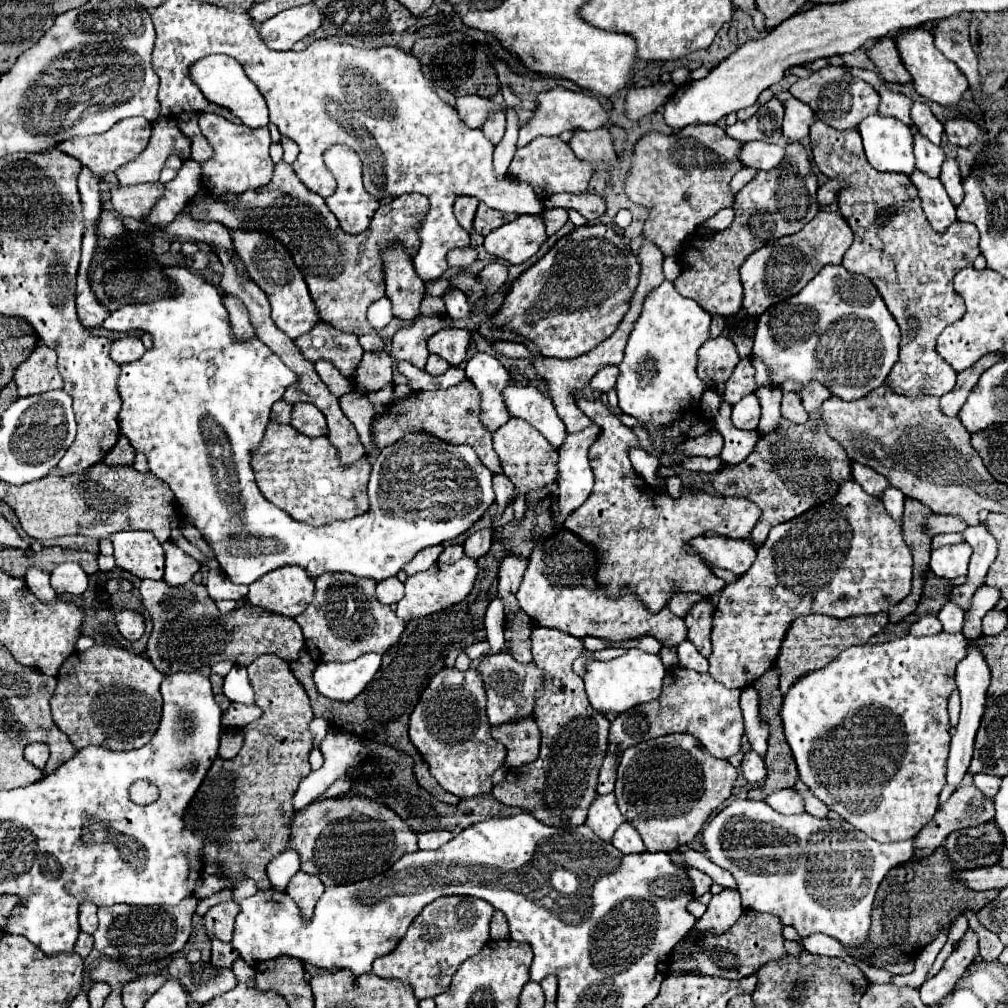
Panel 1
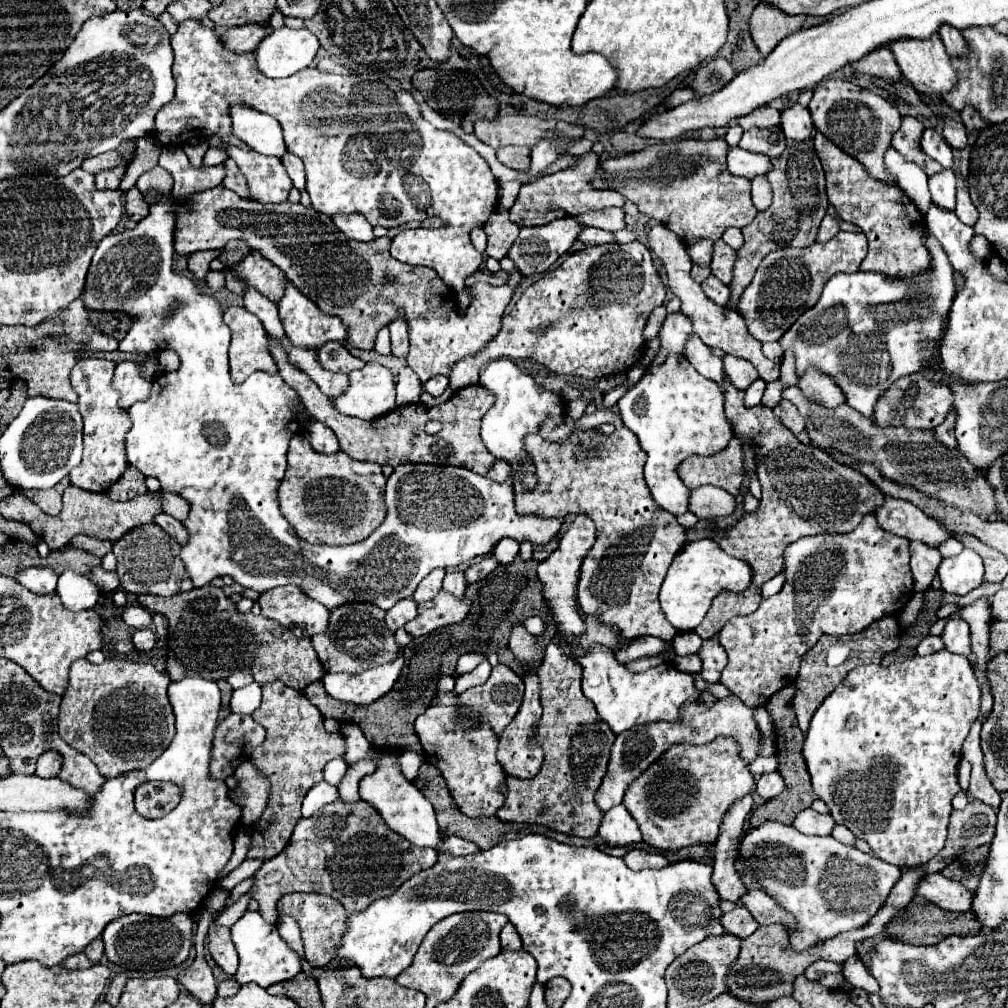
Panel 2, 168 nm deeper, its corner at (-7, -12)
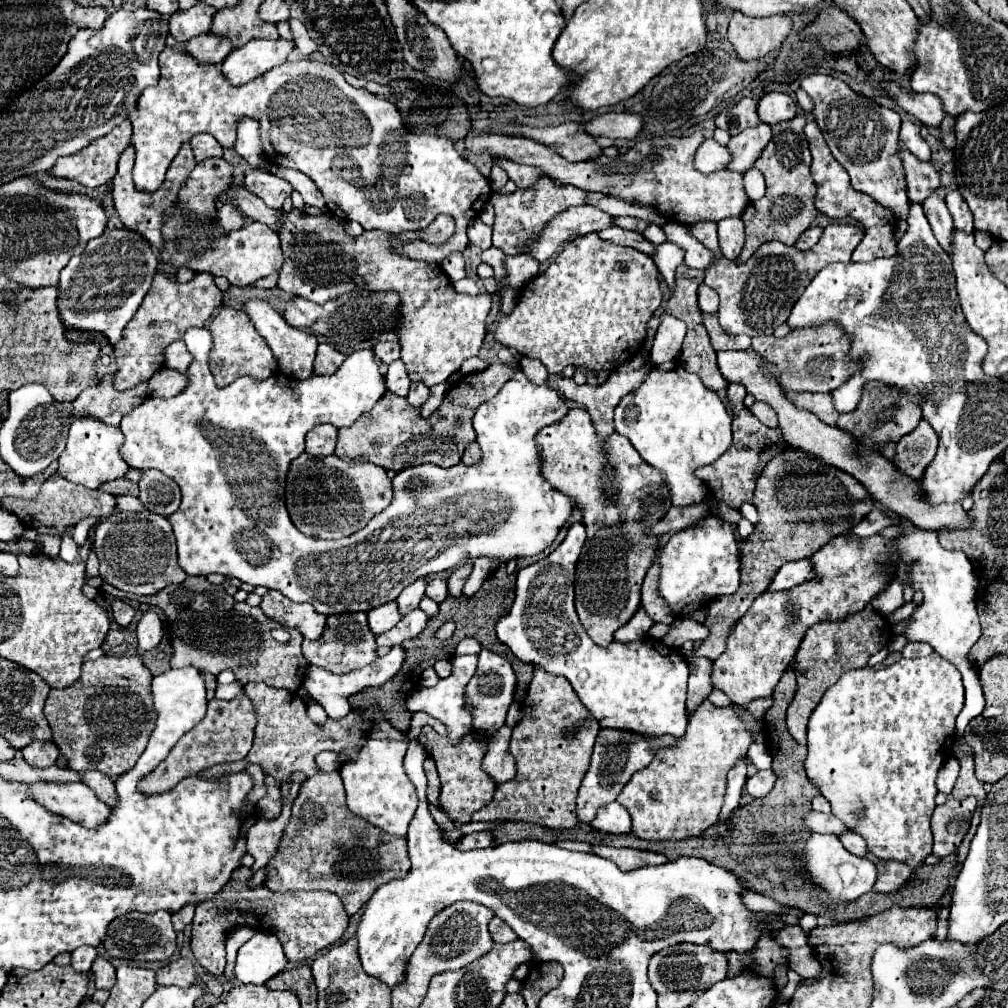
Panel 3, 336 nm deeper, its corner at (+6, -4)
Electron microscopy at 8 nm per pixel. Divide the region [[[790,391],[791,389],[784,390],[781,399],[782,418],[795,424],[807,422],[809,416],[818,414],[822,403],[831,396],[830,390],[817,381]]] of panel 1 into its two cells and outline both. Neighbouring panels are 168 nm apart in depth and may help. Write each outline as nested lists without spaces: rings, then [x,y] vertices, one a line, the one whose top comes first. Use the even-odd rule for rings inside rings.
[[[812,381],[806,386],[798,388],[797,393],[800,395],[804,409],[810,416],[818,414],[822,403],[831,396],[830,390],[817,381]]]
[[[791,389],[784,390],[784,396],[781,399],[782,418],[795,424],[807,422],[810,415],[804,409],[800,395],[796,389],[793,389],[793,392],[790,391]]]

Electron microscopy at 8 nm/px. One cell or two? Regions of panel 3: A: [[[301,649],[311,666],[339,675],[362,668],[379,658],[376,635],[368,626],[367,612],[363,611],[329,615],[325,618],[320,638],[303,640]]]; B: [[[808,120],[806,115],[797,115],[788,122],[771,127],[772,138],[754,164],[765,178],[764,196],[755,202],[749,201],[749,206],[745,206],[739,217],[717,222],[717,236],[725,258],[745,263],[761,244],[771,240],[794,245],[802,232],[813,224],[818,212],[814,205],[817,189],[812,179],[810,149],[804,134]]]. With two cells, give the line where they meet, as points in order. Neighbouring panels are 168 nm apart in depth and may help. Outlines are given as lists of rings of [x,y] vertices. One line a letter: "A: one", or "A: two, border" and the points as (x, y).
A: one
B: two, border (739, 217), (744, 227), (744, 240), (734, 260)

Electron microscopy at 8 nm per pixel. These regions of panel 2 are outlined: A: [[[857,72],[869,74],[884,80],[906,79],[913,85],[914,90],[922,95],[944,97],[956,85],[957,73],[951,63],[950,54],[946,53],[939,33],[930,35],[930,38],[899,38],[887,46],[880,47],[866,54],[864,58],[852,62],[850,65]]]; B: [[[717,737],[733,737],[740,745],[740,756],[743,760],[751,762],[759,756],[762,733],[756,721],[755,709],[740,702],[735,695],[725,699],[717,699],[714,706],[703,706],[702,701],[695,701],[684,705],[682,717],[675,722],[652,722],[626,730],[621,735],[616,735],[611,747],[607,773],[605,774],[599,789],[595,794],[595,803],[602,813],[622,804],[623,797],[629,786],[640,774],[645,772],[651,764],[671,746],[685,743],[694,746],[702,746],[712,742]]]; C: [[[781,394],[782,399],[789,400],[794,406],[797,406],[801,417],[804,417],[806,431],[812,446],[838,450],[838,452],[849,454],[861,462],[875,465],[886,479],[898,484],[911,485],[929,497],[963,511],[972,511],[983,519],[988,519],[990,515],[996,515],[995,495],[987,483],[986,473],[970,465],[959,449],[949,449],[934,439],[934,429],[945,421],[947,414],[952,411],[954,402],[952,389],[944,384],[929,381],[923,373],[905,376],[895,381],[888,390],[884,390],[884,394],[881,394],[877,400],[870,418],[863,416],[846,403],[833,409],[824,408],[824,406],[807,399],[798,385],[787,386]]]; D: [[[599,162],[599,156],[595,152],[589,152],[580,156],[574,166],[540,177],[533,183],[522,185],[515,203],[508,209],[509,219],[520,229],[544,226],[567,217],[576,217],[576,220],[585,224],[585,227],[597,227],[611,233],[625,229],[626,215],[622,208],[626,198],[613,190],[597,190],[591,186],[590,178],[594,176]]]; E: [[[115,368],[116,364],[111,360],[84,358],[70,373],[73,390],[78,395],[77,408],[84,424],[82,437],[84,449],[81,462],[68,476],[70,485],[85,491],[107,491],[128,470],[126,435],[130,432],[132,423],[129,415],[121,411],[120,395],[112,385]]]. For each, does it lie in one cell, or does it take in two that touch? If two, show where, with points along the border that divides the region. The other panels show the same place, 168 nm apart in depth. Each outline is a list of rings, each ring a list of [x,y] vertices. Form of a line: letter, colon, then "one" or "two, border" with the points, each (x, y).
A: two, border (888, 45), (895, 61), (903, 77)
B: one
C: two, border (872, 417), (872, 421), (879, 426), (904, 425), (910, 429), (933, 429)
D: two, border (621, 208), (609, 206), (580, 213), (576, 217)
E: one

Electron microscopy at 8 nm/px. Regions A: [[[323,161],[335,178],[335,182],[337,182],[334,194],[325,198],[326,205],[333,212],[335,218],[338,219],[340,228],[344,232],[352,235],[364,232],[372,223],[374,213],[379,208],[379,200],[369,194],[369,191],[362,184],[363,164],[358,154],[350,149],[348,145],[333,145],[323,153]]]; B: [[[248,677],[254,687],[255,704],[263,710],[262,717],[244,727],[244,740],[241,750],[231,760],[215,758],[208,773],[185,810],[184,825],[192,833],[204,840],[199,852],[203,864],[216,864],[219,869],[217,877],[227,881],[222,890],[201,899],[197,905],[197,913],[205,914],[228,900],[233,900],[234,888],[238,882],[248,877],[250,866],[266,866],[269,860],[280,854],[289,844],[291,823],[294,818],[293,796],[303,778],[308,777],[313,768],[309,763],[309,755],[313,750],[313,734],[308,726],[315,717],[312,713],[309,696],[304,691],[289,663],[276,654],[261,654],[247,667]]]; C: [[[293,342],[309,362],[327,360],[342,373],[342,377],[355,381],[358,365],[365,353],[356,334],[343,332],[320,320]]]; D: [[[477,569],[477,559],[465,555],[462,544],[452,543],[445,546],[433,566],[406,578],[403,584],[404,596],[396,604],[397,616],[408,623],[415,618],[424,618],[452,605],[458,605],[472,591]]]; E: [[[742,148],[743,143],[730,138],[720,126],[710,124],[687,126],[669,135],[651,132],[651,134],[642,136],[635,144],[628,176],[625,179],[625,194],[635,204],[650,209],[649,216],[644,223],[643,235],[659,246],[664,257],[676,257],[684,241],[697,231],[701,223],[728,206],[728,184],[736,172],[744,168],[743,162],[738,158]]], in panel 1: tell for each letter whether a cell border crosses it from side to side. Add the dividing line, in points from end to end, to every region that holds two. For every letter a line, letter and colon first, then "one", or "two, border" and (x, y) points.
A: one
B: one
C: one
D: two, border (464, 554), (460, 559), (452, 563), (438, 561)
E: one

